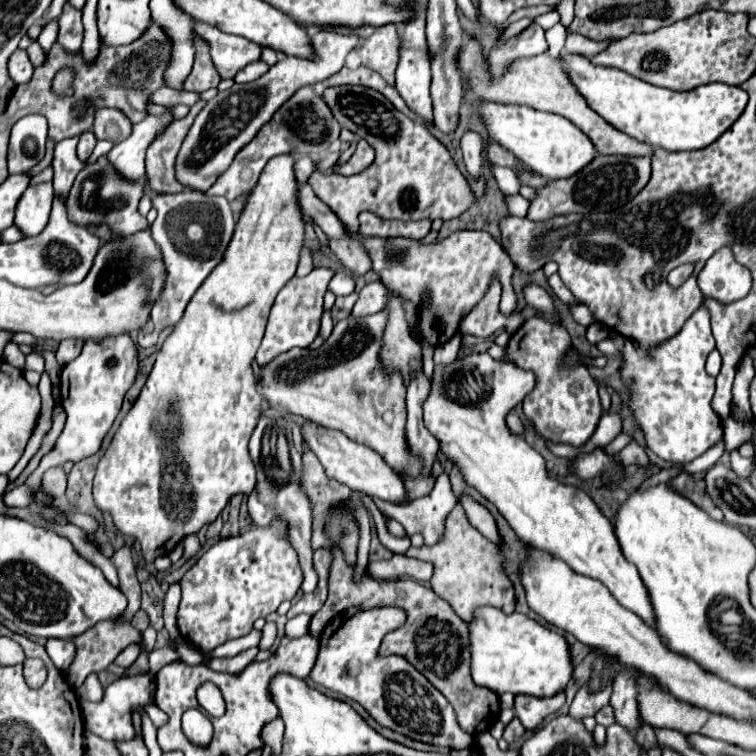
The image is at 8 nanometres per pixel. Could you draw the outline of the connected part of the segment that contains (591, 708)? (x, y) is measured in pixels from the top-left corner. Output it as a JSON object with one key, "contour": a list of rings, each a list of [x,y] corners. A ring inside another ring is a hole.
{"contour":[[[583,686],[577,692],[577,696],[569,708],[569,714],[577,720],[583,720],[585,716],[595,716],[595,712],[607,704],[609,696],[611,696],[611,686],[603,688],[603,692],[599,692],[599,694],[587,692],[587,686]]]}

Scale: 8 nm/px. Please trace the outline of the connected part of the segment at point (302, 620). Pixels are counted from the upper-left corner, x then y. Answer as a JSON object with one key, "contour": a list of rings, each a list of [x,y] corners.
{"contour":[[[299,614],[293,620],[289,620],[287,622],[287,636],[291,636],[291,638],[305,636],[309,632],[309,620],[311,620],[309,614]]]}

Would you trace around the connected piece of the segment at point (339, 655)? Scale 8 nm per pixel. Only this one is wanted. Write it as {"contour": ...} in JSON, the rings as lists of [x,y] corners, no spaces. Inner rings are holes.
{"contour":[[[373,608],[373,610],[357,610],[351,618],[347,618],[335,632],[335,620],[329,622],[329,626],[325,628],[321,642],[319,642],[319,656],[317,662],[311,670],[311,680],[315,684],[325,686],[327,690],[339,692],[345,698],[351,698],[355,702],[359,702],[367,714],[381,726],[405,734],[413,740],[419,740],[423,744],[433,744],[433,746],[445,746],[445,748],[455,748],[455,750],[463,750],[469,748],[475,740],[471,734],[463,732],[463,728],[459,728],[459,722],[455,720],[455,710],[451,708],[449,700],[431,686],[431,682],[419,674],[405,658],[401,656],[387,656],[381,658],[377,654],[381,640],[387,632],[393,632],[395,628],[399,628],[405,622],[405,612],[399,608]]]}

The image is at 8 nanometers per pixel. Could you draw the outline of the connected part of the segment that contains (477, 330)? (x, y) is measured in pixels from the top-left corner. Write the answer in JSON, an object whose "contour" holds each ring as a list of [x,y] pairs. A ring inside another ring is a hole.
{"contour":[[[493,280],[487,294],[475,308],[463,316],[459,324],[459,332],[473,334],[479,338],[489,338],[500,329],[505,329],[509,334],[516,332],[524,322],[519,313],[510,317],[500,314],[499,302],[502,295],[502,286],[499,280]]]}

